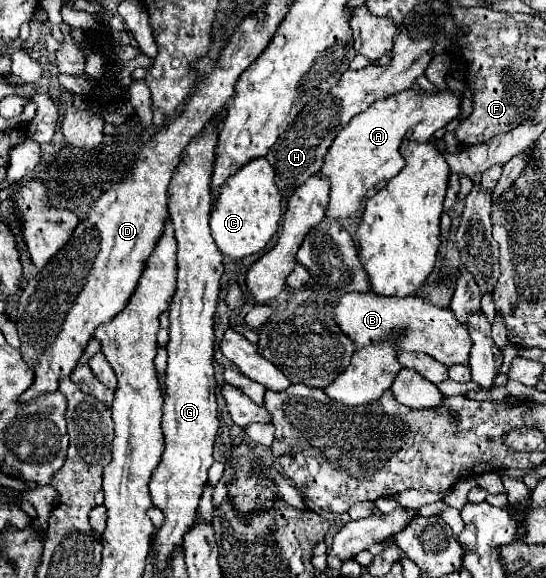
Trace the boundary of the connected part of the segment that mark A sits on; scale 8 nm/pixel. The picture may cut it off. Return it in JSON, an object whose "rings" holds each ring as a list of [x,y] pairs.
{"rings":[[[413,85],[407,91],[401,91],[397,97],[389,97],[373,103],[367,111],[355,115],[349,125],[345,125],[331,149],[323,157],[323,167],[319,177],[329,179],[331,183],[331,201],[327,207],[327,219],[347,219],[361,209],[365,193],[379,185],[381,181],[391,179],[403,167],[403,157],[399,155],[399,145],[409,133],[417,141],[429,141],[433,133],[445,127],[451,119],[459,115],[459,93],[439,91],[429,93]]]}

